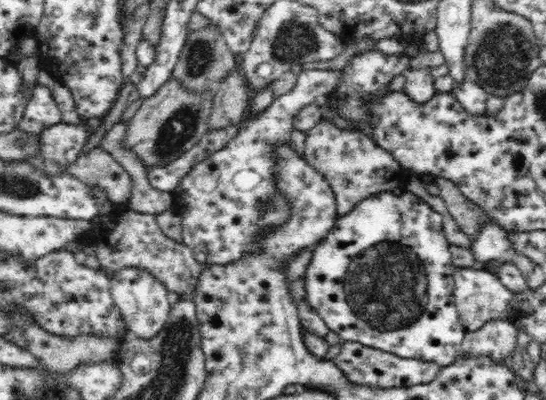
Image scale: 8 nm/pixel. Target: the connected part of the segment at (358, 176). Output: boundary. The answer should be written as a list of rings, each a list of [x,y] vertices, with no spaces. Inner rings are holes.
[[[321,120],[307,133],[302,157],[330,183],[339,216],[348,214],[361,200],[377,193],[390,193],[403,186],[405,173],[401,164],[386,150],[379,148],[366,132],[342,130],[334,123]]]

